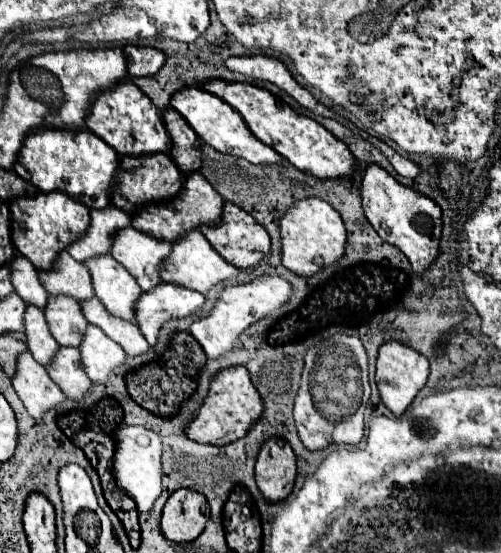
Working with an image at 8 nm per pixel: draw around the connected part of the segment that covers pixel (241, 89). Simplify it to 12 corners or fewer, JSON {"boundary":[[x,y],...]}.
{"boundary":[[212,78],[264,144],[318,178],[354,172],[342,140],[266,88]]}

